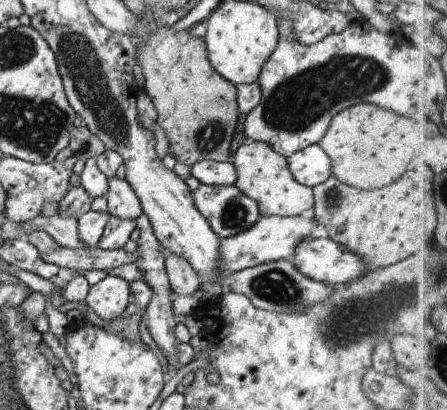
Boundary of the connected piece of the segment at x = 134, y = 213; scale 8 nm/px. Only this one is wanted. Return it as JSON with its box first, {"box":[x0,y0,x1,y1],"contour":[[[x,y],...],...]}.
{"box":[108,175,143,219],"contour":[[[113,175],[108,178],[108,213],[119,219],[135,219],[143,214],[139,199],[126,179]]]}

